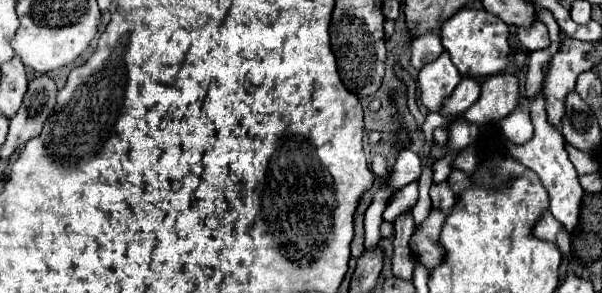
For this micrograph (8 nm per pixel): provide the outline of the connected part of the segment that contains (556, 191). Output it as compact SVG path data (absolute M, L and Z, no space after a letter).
M539 93L539 97L535 101L531 101L531 121L533 121L533 127L535 127L535 135L533 135L531 141L523 143L523 145L515 145L515 147L513 145L511 147L499 145L499 149L503 153L509 153L511 157L515 157L525 167L529 167L531 171L537 173L541 185L545 187L545 191L549 195L549 211L571 233L577 227L577 219L579 219L579 211L581 211L581 199L583 199L583 189L579 185L577 171L575 171L573 163L567 157L563 135L553 125L549 125L549 121L547 121L545 99L543 99L541 93Z

